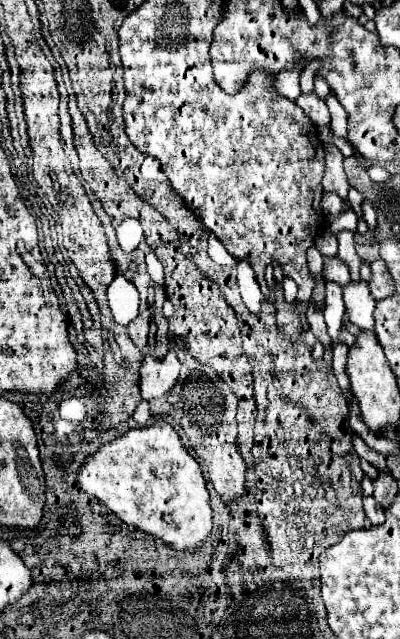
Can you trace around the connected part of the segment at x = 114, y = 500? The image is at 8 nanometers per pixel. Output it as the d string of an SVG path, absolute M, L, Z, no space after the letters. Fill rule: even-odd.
M165 421L145 429L131 429L125 435L119 435L113 443L103 445L95 457L87 459L77 479L85 493L101 499L101 503L125 525L161 539L175 551L199 551L213 529L213 511L209 505L209 491L203 471L183 447L177 431Z

